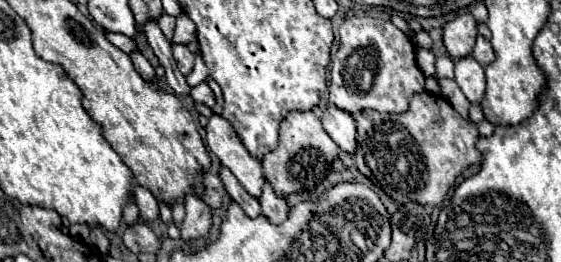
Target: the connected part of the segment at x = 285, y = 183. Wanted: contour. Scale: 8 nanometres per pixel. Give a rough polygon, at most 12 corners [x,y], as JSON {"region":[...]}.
{"region":[[290,111],[264,177],[286,197],[320,183],[340,147],[314,111]]}

